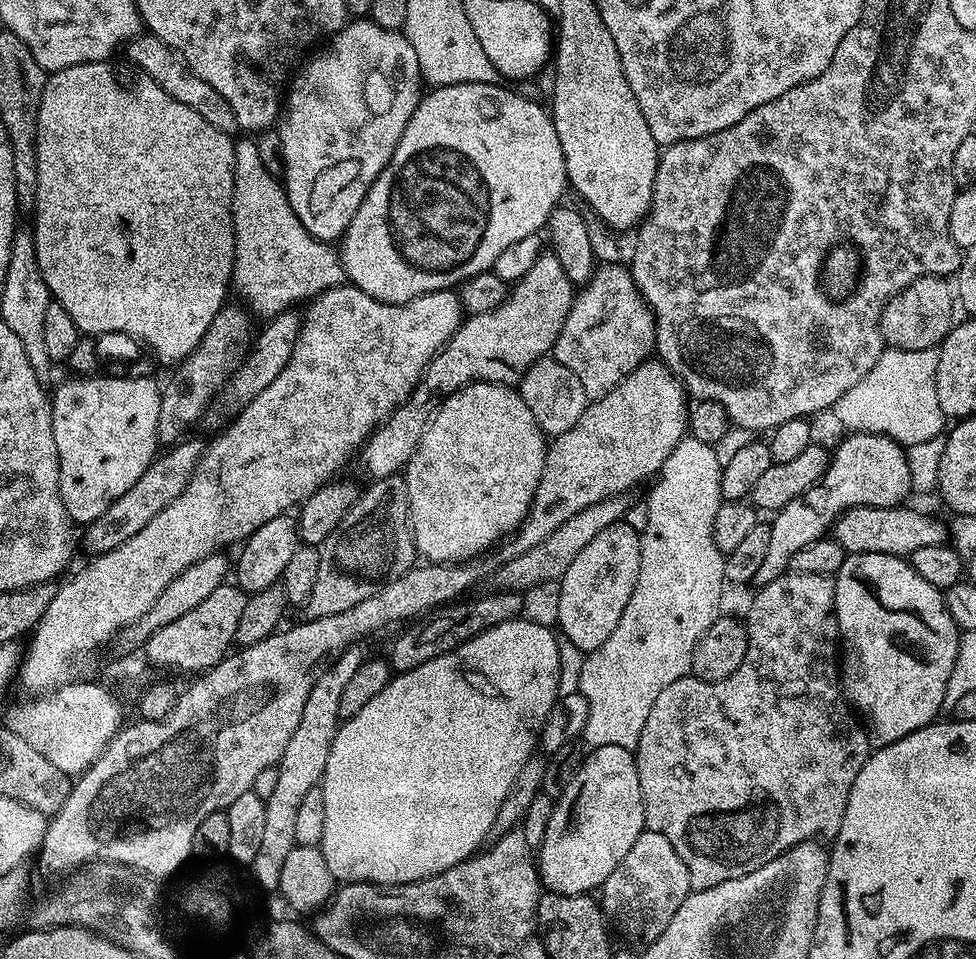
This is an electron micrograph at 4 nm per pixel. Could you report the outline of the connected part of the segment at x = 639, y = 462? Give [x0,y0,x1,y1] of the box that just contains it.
[524,358,690,548]

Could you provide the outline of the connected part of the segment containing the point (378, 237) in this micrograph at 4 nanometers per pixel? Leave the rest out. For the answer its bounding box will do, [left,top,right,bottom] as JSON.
[338,82,568,304]

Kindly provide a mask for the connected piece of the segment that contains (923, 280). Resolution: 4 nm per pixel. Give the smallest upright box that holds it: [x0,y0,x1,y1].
[880,276,954,350]

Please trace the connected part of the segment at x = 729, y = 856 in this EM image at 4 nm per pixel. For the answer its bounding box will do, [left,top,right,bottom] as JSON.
[634,570,870,890]

